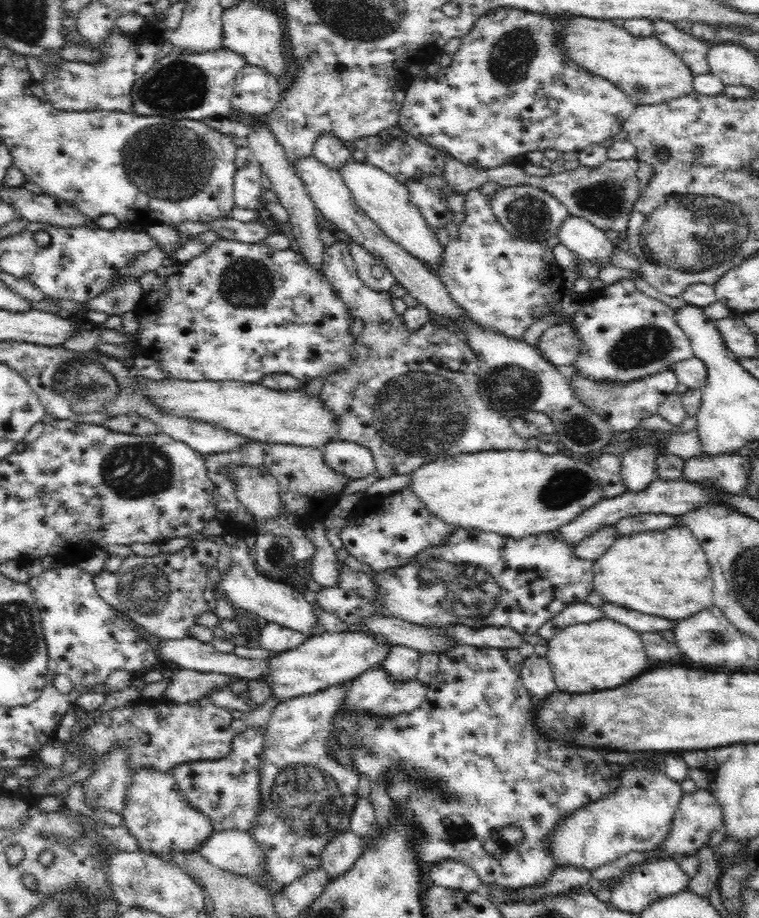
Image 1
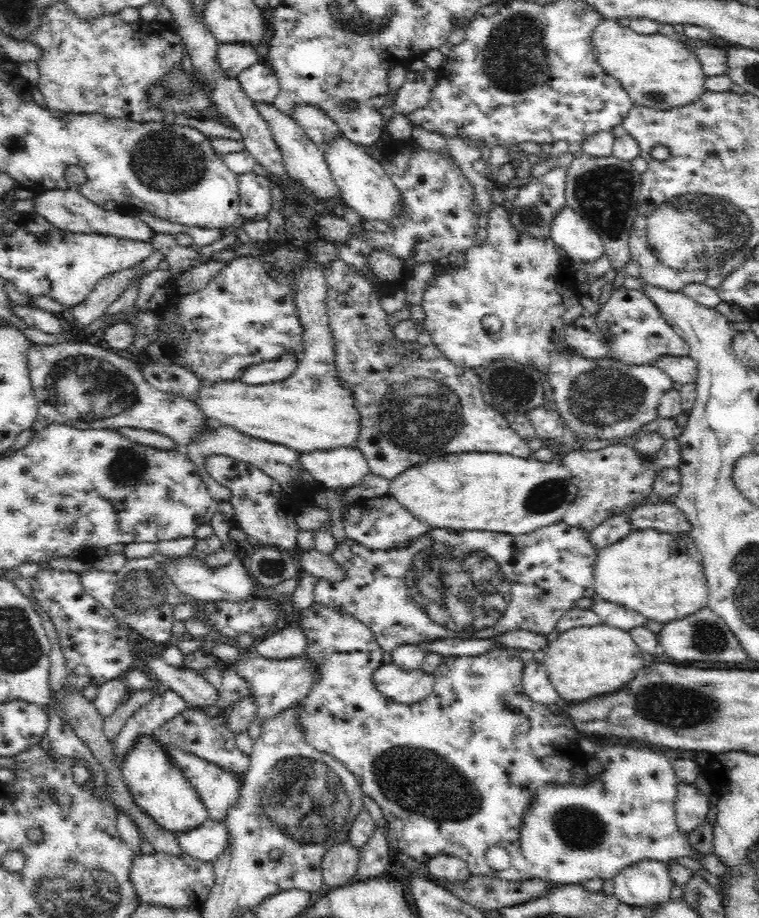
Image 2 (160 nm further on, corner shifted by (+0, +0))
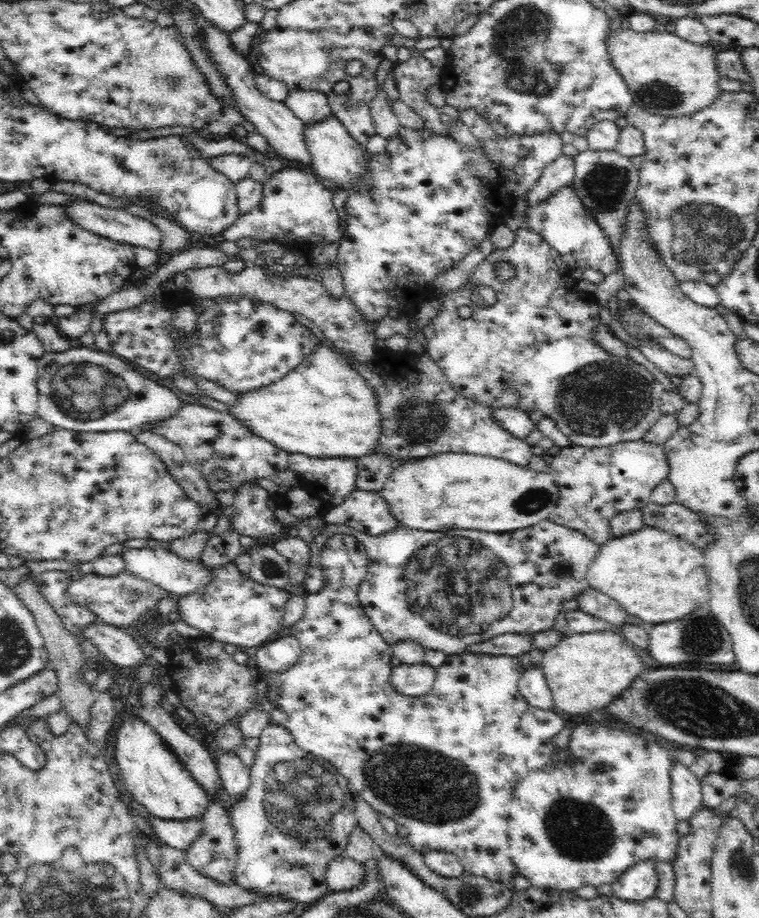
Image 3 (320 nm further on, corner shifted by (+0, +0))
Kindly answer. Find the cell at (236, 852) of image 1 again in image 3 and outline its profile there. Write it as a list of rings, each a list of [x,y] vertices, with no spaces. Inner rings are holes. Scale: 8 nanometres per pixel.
[[[148,814],[146,827],[150,836],[157,842],[182,851],[192,844],[194,836],[200,836],[202,821],[200,818],[164,820],[154,814]]]

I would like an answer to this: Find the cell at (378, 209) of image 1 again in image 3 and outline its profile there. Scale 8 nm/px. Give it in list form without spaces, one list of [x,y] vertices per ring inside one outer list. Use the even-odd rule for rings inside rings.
[[[328,114],[324,117],[322,121],[315,121],[303,127],[304,143],[310,155],[312,172],[334,182],[334,188],[342,190],[348,190],[350,186],[356,188],[360,176],[366,174],[368,154],[364,146],[350,136],[348,130],[334,115]]]

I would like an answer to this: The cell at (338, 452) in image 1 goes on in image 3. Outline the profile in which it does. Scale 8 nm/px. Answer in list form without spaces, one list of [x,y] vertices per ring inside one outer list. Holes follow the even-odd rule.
[[[288,453],[288,469],[302,481],[312,482],[320,489],[318,498],[327,508],[336,508],[356,488],[356,459],[312,458],[305,454]]]

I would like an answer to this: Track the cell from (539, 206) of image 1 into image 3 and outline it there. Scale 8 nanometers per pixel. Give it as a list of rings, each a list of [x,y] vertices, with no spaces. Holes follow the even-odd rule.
[[[564,153],[544,167],[542,176],[535,184],[535,187],[528,193],[526,200],[528,204],[538,204],[544,202],[552,192],[560,190],[564,184],[571,184],[575,175],[574,156],[568,156]]]

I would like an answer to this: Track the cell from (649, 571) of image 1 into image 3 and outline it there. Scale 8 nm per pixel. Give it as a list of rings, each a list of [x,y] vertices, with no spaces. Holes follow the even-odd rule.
[[[645,527],[600,546],[587,570],[589,586],[614,598],[628,614],[638,616],[642,622],[680,620],[710,598],[704,553],[678,536]]]

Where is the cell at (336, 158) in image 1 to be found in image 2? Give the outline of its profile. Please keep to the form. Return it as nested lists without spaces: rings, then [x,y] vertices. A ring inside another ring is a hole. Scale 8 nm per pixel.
[[[313,104],[292,106],[290,116],[304,129],[310,140],[319,147],[322,144],[328,144],[328,140],[332,140],[332,137],[336,137],[340,133],[336,123],[323,110],[316,108]]]

